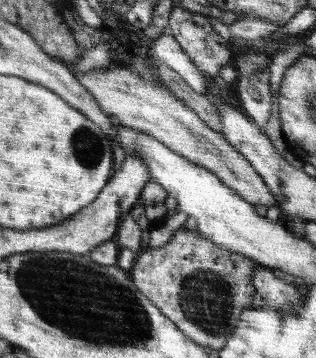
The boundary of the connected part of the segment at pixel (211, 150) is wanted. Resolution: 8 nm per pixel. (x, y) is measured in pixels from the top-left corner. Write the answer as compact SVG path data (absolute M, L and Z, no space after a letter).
M110 67L102 70L95 68L82 73L74 74L76 79L86 88L90 95L94 96L94 101L98 103L98 107L102 109L102 113L110 119L112 116L119 119L119 124L122 127L130 127L142 133L154 137L160 143L167 144L171 151L178 152L184 159L190 160L191 163L199 167L206 168L212 174L216 175L224 185L231 187L244 201L252 205L265 205L266 207L277 206L274 196L270 193L268 186L264 180L255 172L254 167L232 147L223 135L212 130L208 125L204 124L192 109L188 108L181 100L178 100L175 95L170 93L168 89L160 83L154 83L147 79L142 79L135 71L124 67Z

